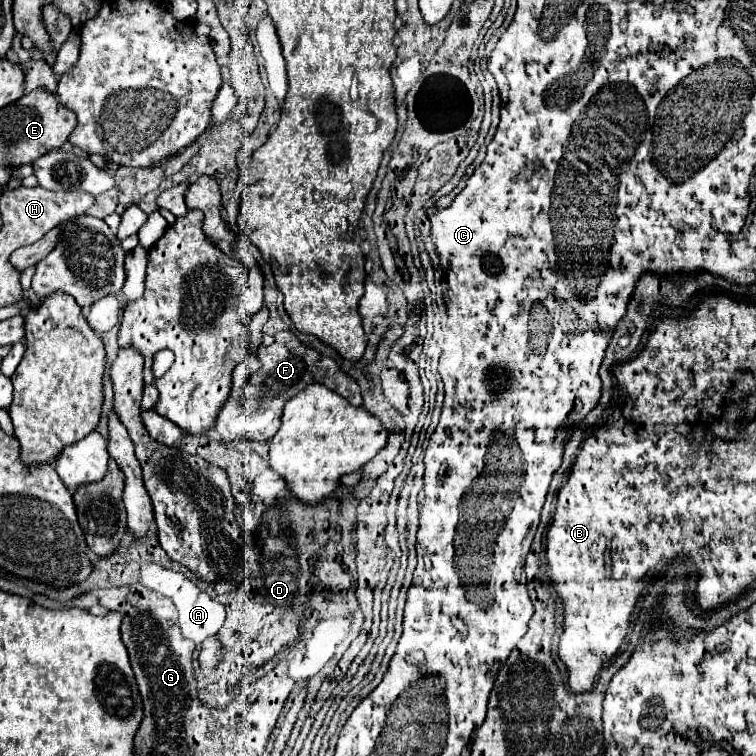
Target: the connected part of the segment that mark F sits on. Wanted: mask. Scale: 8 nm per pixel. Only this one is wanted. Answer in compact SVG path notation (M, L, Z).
M280 331L274 335L274 343L264 347L258 347L258 361L260 369L248 377L244 383L244 397L240 401L240 395L236 391L236 373L232 383L232 393L222 405L220 413L216 415L216 423L212 431L224 441L236 441L236 439L254 439L254 441L268 441L280 427L280 417L284 403L294 397L300 389L306 387L306 381L322 381L328 389L336 391L336 381L354 381L350 375L342 373L338 363L330 357L322 357L318 351L306 347L292 331Z

